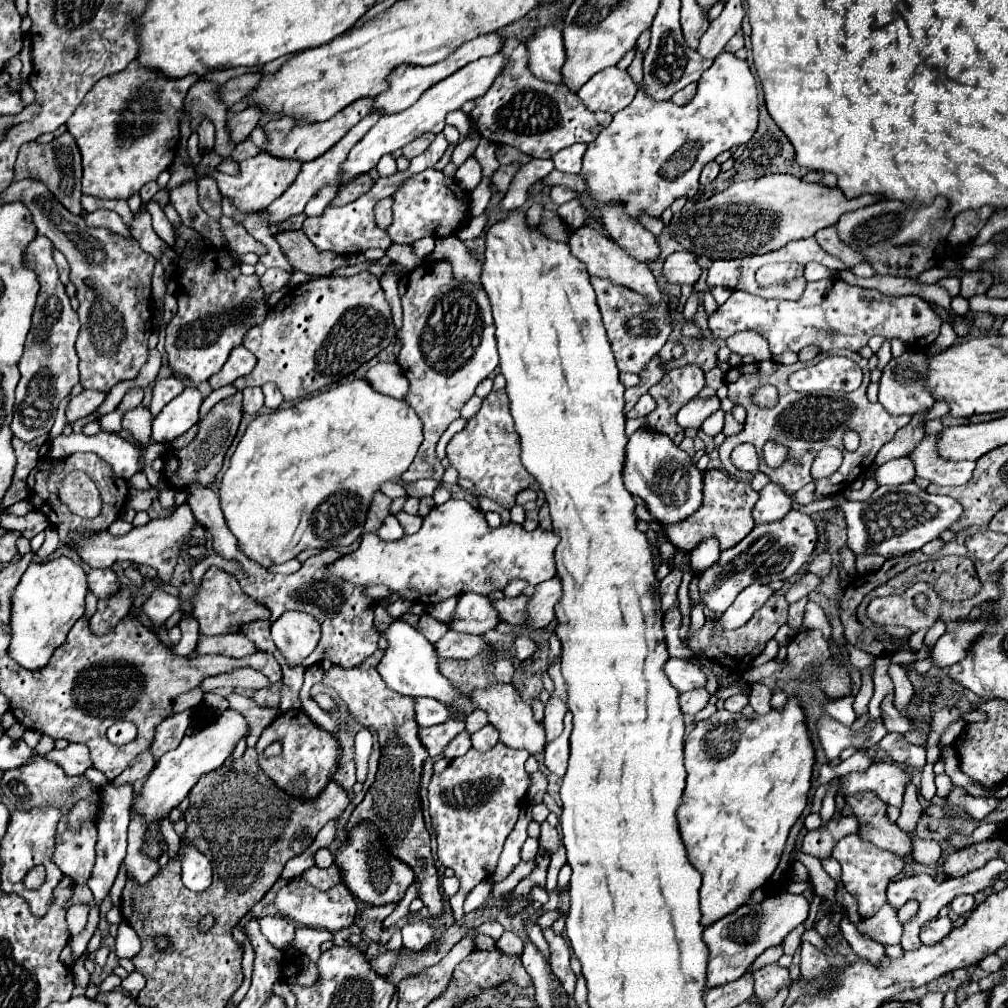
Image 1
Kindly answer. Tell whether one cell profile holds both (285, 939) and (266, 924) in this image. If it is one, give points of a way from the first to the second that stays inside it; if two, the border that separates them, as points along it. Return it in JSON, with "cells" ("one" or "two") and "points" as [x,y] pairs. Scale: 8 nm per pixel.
{"cells":"one","points":[[277,931]]}

